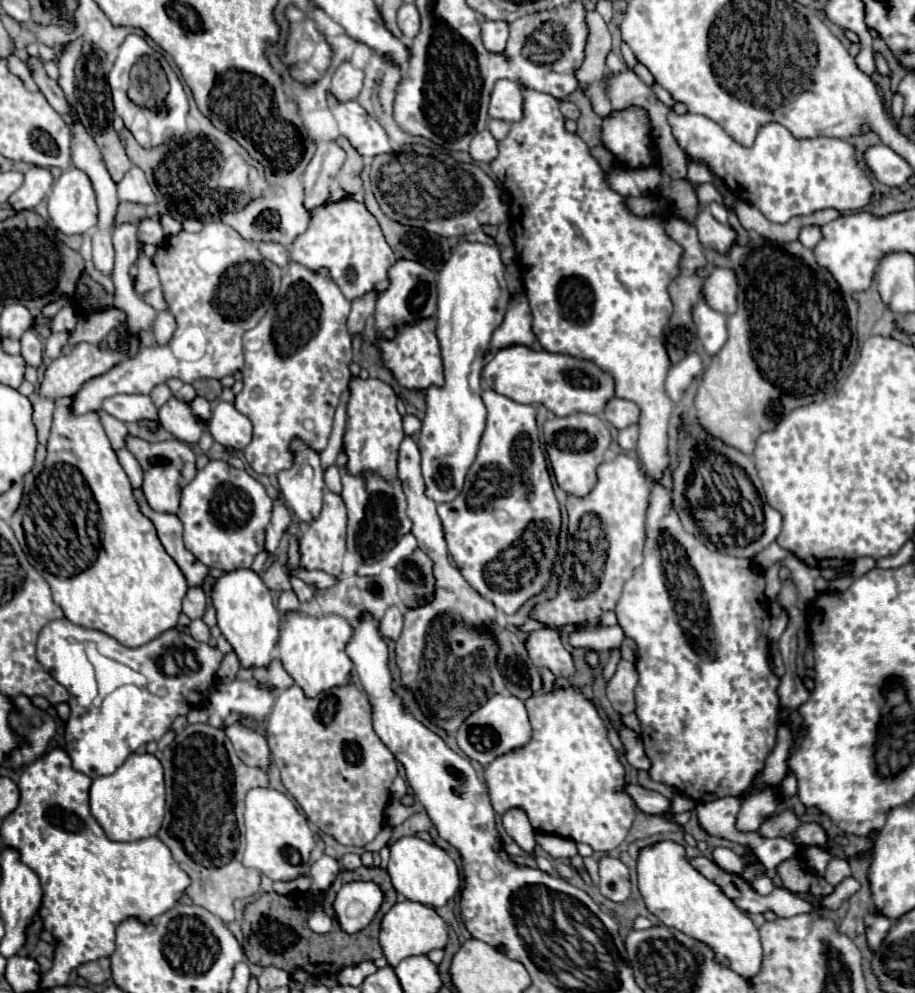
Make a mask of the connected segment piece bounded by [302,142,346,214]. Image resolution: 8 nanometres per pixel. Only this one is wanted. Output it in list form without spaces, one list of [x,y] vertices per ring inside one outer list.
[[[324,142],[322,146],[318,146],[314,160],[308,164],[302,176],[304,208],[308,212],[314,214],[320,206],[326,204],[334,176],[344,164],[344,156],[344,150],[336,146],[336,142]]]

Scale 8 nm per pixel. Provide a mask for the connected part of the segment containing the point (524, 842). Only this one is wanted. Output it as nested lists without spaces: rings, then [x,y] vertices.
[[[512,808],[506,810],[502,814],[502,824],[508,836],[514,838],[514,842],[524,850],[524,852],[532,852],[536,846],[536,832],[532,830],[532,824],[528,822],[528,816],[524,814],[524,810],[520,808]]]

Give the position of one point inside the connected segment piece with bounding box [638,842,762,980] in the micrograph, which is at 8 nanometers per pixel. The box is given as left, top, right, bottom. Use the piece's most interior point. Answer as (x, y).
(680, 897)

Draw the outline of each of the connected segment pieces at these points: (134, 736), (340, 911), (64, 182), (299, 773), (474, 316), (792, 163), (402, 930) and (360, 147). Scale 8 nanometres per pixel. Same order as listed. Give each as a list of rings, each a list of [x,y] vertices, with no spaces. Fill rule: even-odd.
[[[66,618],[60,620],[52,620],[48,622],[48,626],[42,628],[40,636],[38,636],[38,644],[36,644],[36,656],[38,662],[44,666],[44,670],[48,674],[52,674],[70,694],[70,720],[66,722],[66,752],[72,758],[72,764],[78,772],[96,778],[102,774],[112,774],[136,748],[148,744],[150,740],[160,740],[166,730],[170,728],[172,720],[178,716],[186,716],[190,712],[190,708],[202,708],[206,706],[210,694],[214,692],[214,684],[216,684],[216,672],[220,668],[220,662],[224,660],[224,654],[206,644],[206,642],[196,642],[190,634],[172,628],[166,630],[164,634],[160,634],[158,638],[154,638],[152,642],[140,646],[140,648],[126,648],[122,646],[118,640],[114,640],[112,636],[100,632],[100,630],[88,630],[82,626],[74,626],[72,622],[68,622]],[[84,640],[92,640],[98,646],[98,652],[104,652],[104,656],[118,660],[126,666],[130,666],[136,672],[142,672],[148,678],[148,686],[146,688],[118,688],[114,690],[104,702],[102,706],[94,706],[94,698],[98,696],[98,688],[96,688],[96,680],[94,680],[94,668],[88,662],[86,654],[84,654]]]
[[[348,882],[344,884],[332,904],[340,928],[348,934],[364,930],[380,910],[384,894],[376,882]]]
[[[68,168],[54,182],[48,194],[50,222],[66,236],[90,232],[96,226],[96,196],[88,176]]]
[[[292,684],[278,694],[264,736],[280,770],[282,784],[296,798],[312,824],[344,846],[364,846],[374,840],[384,826],[384,810],[390,802],[390,786],[398,774],[398,762],[374,732],[372,704],[354,684],[332,688],[316,698],[306,698],[302,688]]]
[[[482,242],[456,244],[438,278],[436,336],[444,360],[444,386],[426,390],[428,410],[418,438],[426,494],[436,504],[452,502],[462,492],[466,472],[476,458],[486,424],[486,408],[480,398],[480,372],[492,332],[504,320],[508,300],[510,292],[504,280],[500,248]]]
[[[674,110],[668,114],[668,122],[672,126],[672,134],[676,136],[678,144],[684,148],[688,158],[704,160],[708,168],[718,174],[730,192],[734,192],[744,202],[756,206],[770,222],[784,224],[794,216],[814,214],[818,210],[834,208],[838,212],[856,212],[862,210],[872,196],[872,184],[866,178],[864,170],[858,168],[854,148],[840,138],[812,138],[812,140],[798,140],[794,138],[784,126],[772,122],[760,128],[754,146],[746,148],[734,142],[716,122],[700,114],[676,114]]]
[[[410,900],[398,902],[398,904],[394,904],[390,908],[390,912],[382,920],[380,944],[382,944],[384,956],[390,962],[390,966],[398,966],[404,958],[428,954],[430,950],[436,950],[436,948],[444,950],[446,944],[448,944],[446,922],[430,906],[424,906],[424,904],[418,904],[418,902],[410,902]]]
[[[328,94],[330,112],[338,122],[338,130],[342,136],[350,140],[350,144],[362,156],[376,156],[390,152],[390,140],[384,128],[374,120],[358,102],[338,102],[332,94]]]

